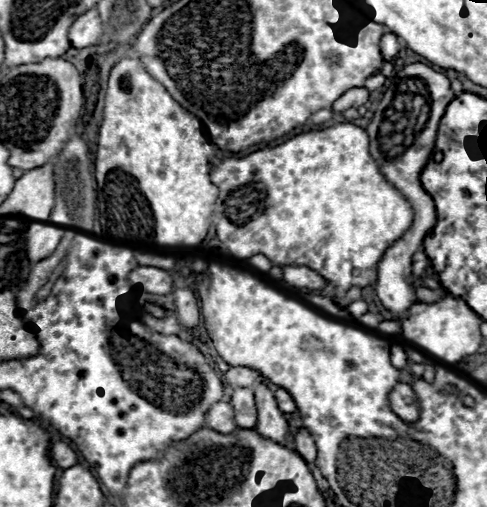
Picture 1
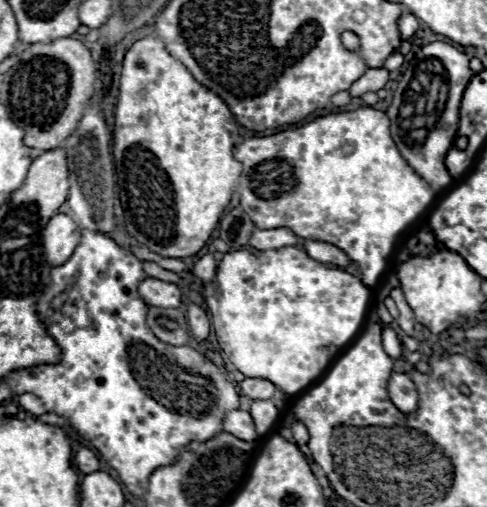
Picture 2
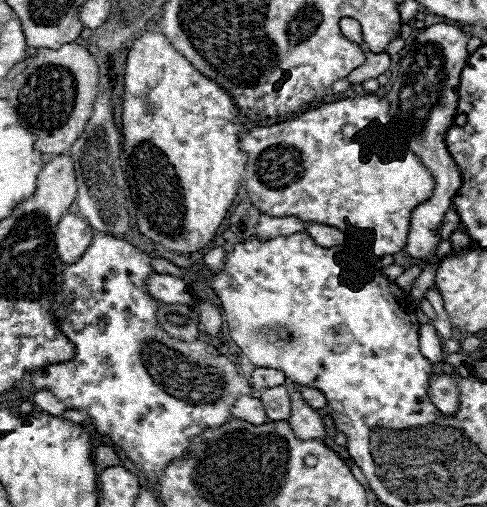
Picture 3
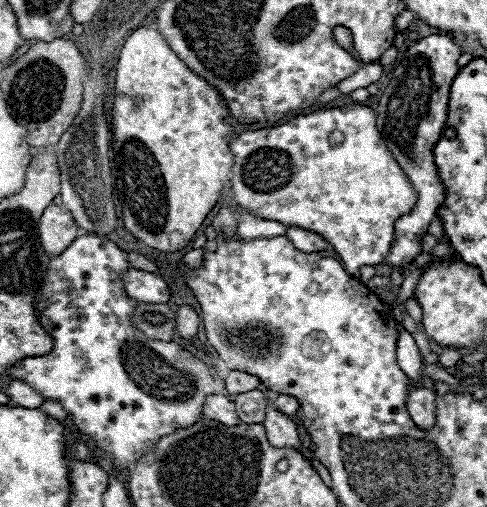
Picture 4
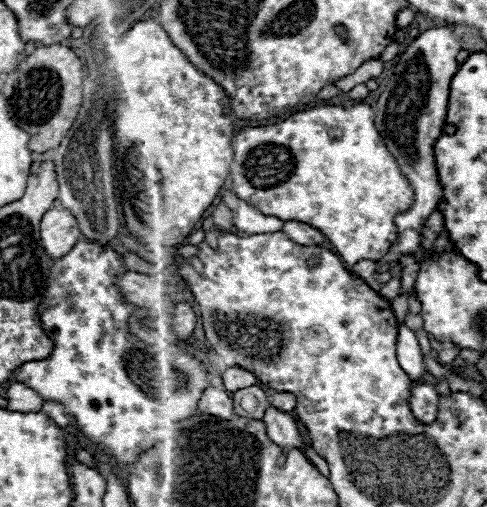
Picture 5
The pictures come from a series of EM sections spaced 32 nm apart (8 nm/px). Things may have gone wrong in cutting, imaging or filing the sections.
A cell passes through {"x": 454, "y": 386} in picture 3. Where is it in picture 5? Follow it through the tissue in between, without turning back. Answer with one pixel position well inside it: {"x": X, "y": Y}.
{"x": 424, "y": 402}

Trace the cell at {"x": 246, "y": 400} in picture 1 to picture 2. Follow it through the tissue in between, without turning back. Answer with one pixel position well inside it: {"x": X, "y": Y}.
{"x": 264, "y": 413}

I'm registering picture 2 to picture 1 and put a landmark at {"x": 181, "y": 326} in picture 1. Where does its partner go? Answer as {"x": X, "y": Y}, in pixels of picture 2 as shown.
{"x": 194, "y": 337}

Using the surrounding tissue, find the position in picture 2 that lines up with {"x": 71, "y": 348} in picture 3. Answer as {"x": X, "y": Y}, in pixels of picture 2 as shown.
{"x": 59, "y": 351}

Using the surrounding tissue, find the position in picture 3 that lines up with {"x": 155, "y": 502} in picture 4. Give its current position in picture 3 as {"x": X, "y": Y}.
{"x": 185, "y": 503}

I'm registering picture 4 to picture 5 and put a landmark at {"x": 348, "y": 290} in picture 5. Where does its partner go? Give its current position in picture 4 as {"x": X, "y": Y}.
{"x": 348, "y": 295}

